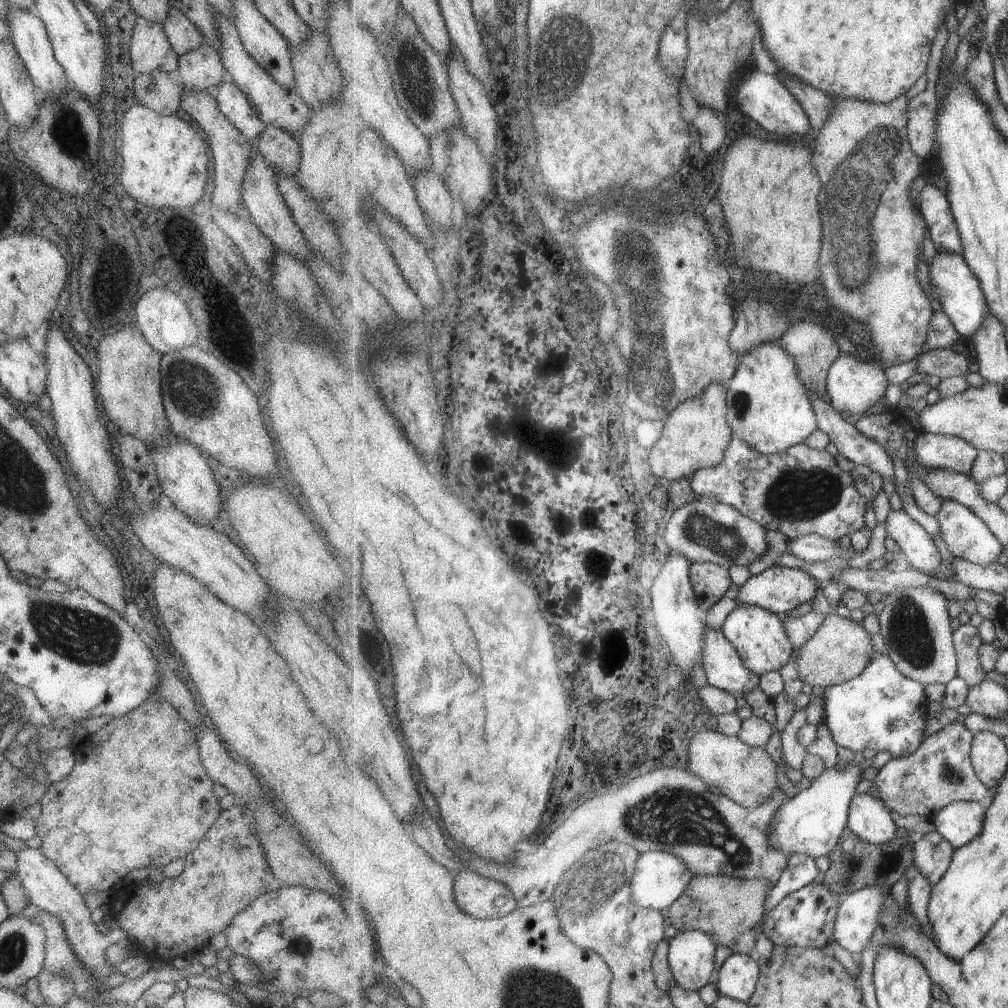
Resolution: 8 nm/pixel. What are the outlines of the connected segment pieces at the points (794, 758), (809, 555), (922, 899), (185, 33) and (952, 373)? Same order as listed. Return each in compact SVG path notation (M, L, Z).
M801 708L795 712L793 720L785 726L785 730L781 733L782 748L781 759L786 766L794 770L803 770L805 757L808 755L808 750L799 742L799 731L807 723L806 708Z
M803 534L799 538L787 541L787 551L801 560L816 563L835 558L835 556L847 560L856 554L861 554L863 550L857 552L852 547L841 548L839 541L825 538L819 534Z
M913 866L905 875L907 886L907 899L911 912L923 926L923 932L929 936L933 944L937 944L933 936L932 927L928 924L928 906L933 894L932 883L929 878L919 868Z
M169 7L162 27L177 56L181 56L181 54L185 54L194 48L199 48L201 44L205 43L201 32L175 8Z
M939 347L919 356L916 370L940 379L965 376L969 372L969 360L949 347Z

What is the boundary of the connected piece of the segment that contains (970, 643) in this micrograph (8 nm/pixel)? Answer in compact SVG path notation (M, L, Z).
M970 622L960 625L954 631L954 644L959 659L958 676L968 680L971 686L981 684L987 679L987 671L981 664L978 654L982 643L978 627Z

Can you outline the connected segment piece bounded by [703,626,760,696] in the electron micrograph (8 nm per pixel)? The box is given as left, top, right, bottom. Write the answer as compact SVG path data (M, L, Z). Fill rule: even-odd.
M707 626L703 666L709 684L736 696L760 686L760 676L745 666L740 652L721 628Z

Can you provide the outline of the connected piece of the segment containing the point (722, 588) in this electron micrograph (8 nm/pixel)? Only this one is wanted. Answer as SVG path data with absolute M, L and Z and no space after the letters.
M693 563L690 570L691 584L704 613L715 606L733 586L728 568L715 563Z

